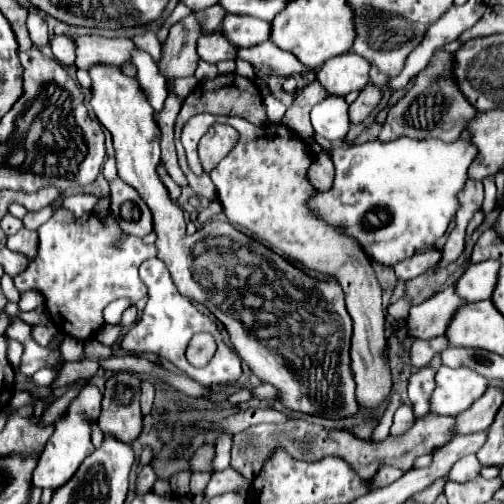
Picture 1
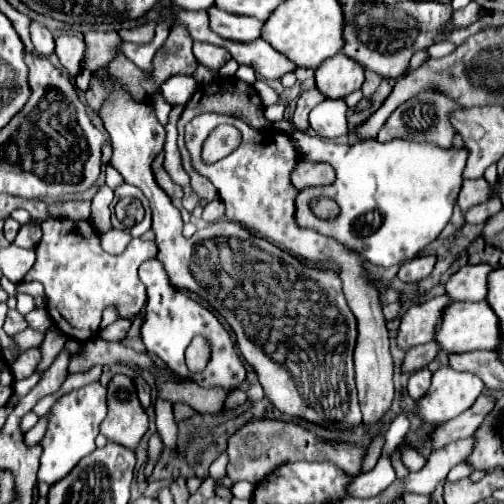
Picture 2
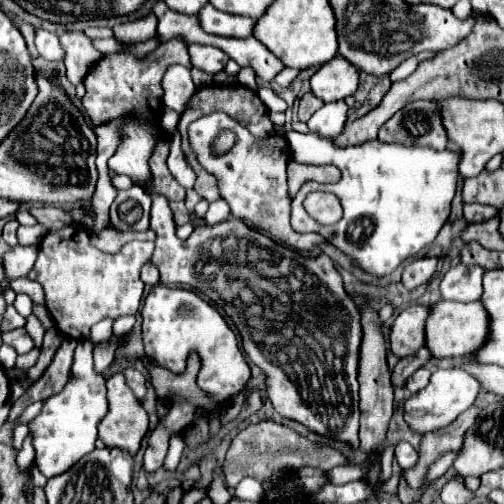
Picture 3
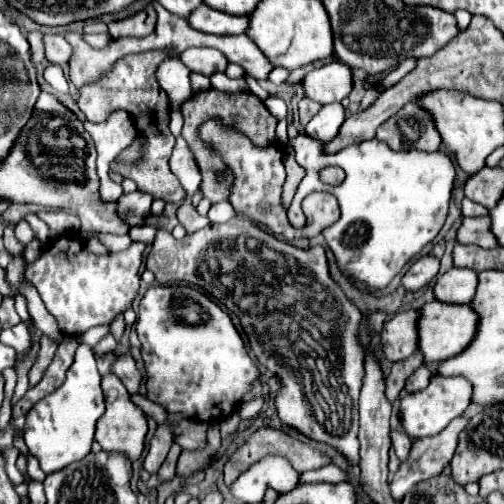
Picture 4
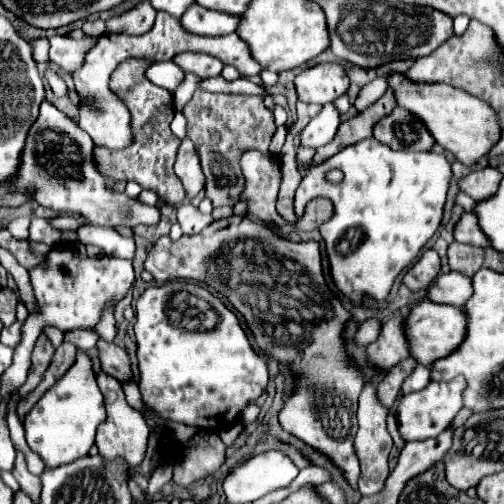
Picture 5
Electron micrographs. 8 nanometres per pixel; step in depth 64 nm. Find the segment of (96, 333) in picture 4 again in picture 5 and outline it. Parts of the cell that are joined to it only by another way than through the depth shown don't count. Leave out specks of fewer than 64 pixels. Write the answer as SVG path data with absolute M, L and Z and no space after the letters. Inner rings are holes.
M76 330L76 332L66 332L66 340L72 340L80 350L90 350L98 342L98 332L96 330Z

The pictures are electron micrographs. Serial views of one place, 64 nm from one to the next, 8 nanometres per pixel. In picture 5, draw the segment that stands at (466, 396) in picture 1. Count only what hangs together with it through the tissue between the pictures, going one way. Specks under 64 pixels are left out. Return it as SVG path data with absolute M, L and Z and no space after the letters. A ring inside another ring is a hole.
M454 378L450 382L430 382L424 390L406 394L398 402L398 430L404 440L424 440L438 436L444 428L448 428L454 416L462 410L462 392L466 390L464 378Z

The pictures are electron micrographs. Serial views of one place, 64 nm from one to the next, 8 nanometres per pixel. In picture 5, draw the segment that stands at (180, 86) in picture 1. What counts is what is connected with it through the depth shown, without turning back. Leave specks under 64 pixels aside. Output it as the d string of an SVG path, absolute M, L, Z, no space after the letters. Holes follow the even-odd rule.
M172 60L170 62L156 62L154 66L148 68L148 80L152 80L154 84L158 84L174 94L174 90L184 80L184 70L178 64L174 64Z

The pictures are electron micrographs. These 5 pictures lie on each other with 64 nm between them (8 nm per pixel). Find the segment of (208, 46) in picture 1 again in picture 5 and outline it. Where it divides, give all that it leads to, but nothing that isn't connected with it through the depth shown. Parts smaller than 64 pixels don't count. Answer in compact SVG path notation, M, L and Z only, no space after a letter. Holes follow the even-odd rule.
M182 52L174 58L174 62L184 70L184 72L192 72L198 74L202 78L212 78L218 76L224 68L224 62L218 60L212 54L204 54L204 52Z

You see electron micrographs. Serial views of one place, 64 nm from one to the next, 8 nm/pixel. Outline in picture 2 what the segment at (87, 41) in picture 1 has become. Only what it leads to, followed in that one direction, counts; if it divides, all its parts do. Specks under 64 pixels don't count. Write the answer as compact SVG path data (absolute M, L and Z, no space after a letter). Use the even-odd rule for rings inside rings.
M86 32L84 34L84 44L86 44L86 58L82 60L82 66L90 72L96 68L102 68L112 62L120 54L120 46L124 40L116 32Z

